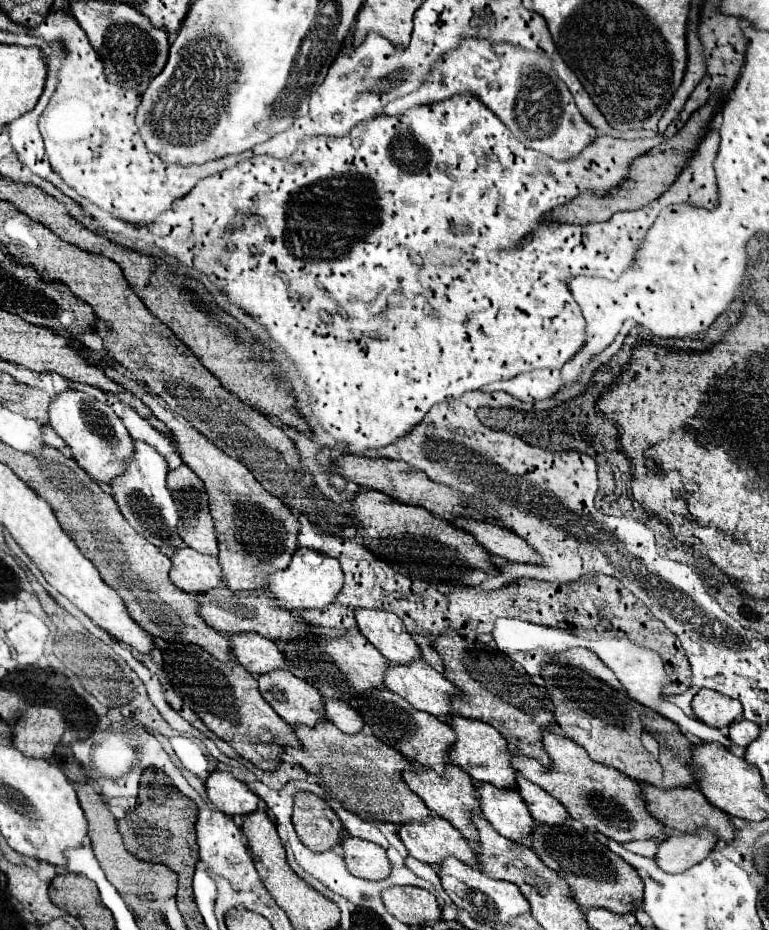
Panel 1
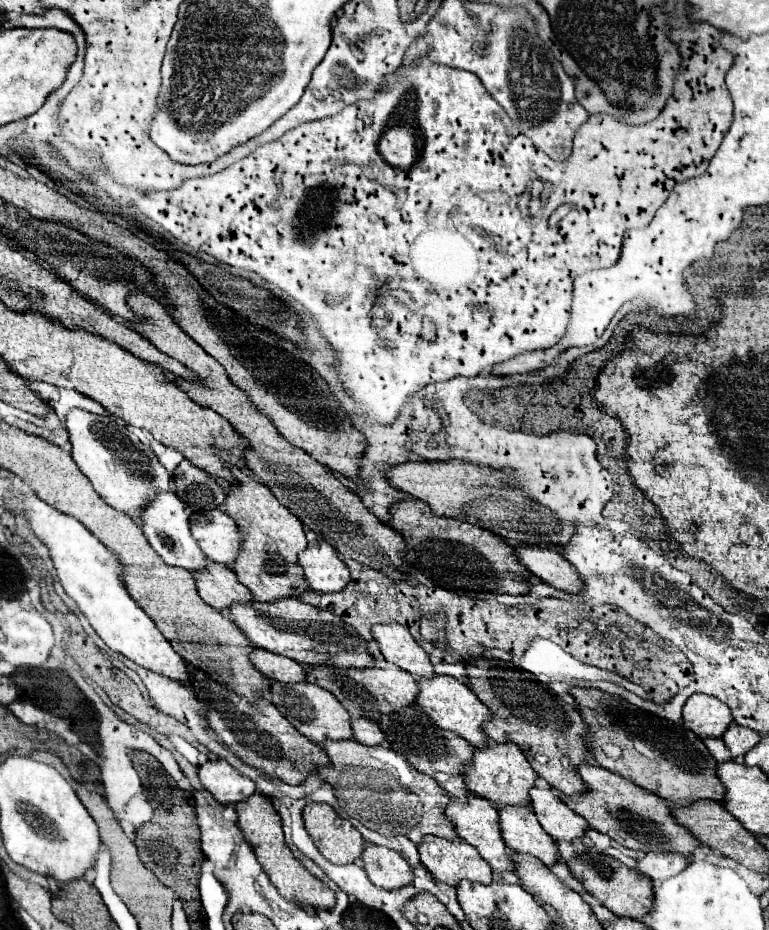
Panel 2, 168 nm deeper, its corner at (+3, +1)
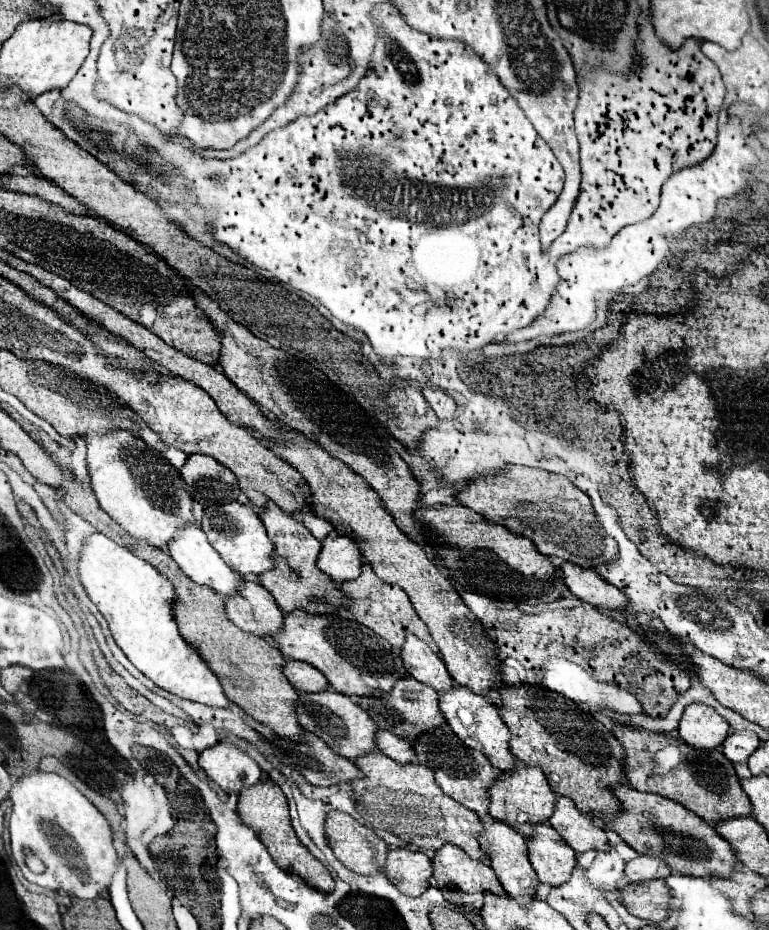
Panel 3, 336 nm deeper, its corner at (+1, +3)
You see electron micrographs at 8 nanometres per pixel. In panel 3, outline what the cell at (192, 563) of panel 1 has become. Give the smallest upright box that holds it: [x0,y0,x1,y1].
[226,582,284,638]

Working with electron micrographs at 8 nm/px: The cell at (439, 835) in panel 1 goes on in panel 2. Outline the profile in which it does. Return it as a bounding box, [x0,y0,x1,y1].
[418,836,492,886]

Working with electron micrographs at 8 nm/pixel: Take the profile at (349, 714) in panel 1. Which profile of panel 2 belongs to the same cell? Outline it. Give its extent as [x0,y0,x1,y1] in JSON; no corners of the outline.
[350,718,384,746]

